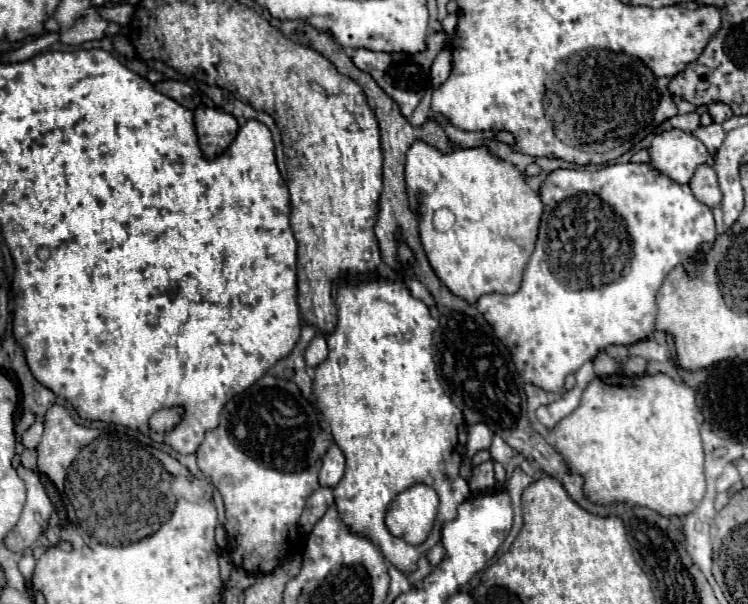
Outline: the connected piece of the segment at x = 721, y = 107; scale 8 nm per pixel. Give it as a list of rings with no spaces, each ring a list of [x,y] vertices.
[[[712,103],[712,105],[708,105],[708,113],[712,115],[712,119],[714,119],[716,123],[724,123],[726,119],[732,117],[730,107],[724,105],[724,103]]]

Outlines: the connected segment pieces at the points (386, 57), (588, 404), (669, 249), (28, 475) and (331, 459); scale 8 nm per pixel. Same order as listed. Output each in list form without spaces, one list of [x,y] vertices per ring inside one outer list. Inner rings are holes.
[[[430,33],[428,35],[428,49],[416,55],[408,55],[408,53],[374,53],[368,49],[356,49],[356,53],[352,55],[352,61],[358,69],[368,71],[376,83],[400,105],[400,111],[404,117],[410,117],[412,111],[418,107],[420,99],[426,93],[426,73],[428,73],[428,87],[432,87],[432,79],[430,79],[430,65],[434,61],[434,57],[446,49],[446,33]]]
[[[610,375],[594,379],[586,387],[580,407],[572,415],[564,417],[552,433],[556,439],[556,449],[562,453],[564,461],[572,471],[578,471],[584,477],[584,491],[588,491],[588,497],[592,501],[626,501],[628,505],[648,507],[664,517],[682,517],[696,509],[706,491],[704,453],[700,441],[700,423],[696,415],[698,405],[694,389],[684,383],[676,383],[668,375]]]
[[[616,163],[616,165],[608,165],[600,171],[556,169],[542,183],[540,197],[542,197],[542,203],[544,203],[544,215],[542,215],[542,225],[540,225],[542,227],[542,231],[540,231],[542,241],[534,249],[534,253],[532,253],[532,257],[526,265],[520,289],[512,295],[500,295],[500,293],[482,295],[476,303],[476,307],[488,319],[488,323],[492,323],[492,329],[494,329],[496,337],[510,351],[510,357],[516,363],[516,369],[520,371],[524,381],[528,381],[528,383],[532,383],[532,385],[548,391],[548,393],[558,393],[558,391],[564,389],[566,375],[576,373],[586,361],[592,361],[606,347],[610,347],[610,345],[626,345],[628,347],[628,345],[632,345],[636,341],[642,341],[644,337],[652,335],[654,321],[656,321],[656,311],[658,311],[658,307],[656,307],[658,289],[662,287],[666,275],[678,265],[684,265],[692,273],[702,269],[702,265],[706,261],[702,245],[704,243],[712,245],[716,241],[716,223],[714,223],[712,209],[694,197],[690,185],[680,185],[680,183],[672,181],[668,175],[664,175],[662,171],[652,167],[650,163]]]
[[[20,465],[18,475],[26,483],[28,497],[26,497],[26,505],[24,505],[24,511],[20,515],[20,521],[4,537],[4,545],[10,551],[30,549],[38,541],[38,537],[46,531],[48,519],[50,519],[50,515],[54,511],[52,501],[48,499],[46,491],[44,491],[44,487],[42,487],[42,483],[38,479],[38,473]]]
[[[332,445],[328,449],[328,453],[322,459],[322,469],[320,469],[320,485],[324,487],[336,487],[338,481],[344,475],[344,467],[346,467],[346,459],[344,453],[340,451],[338,445]]]

